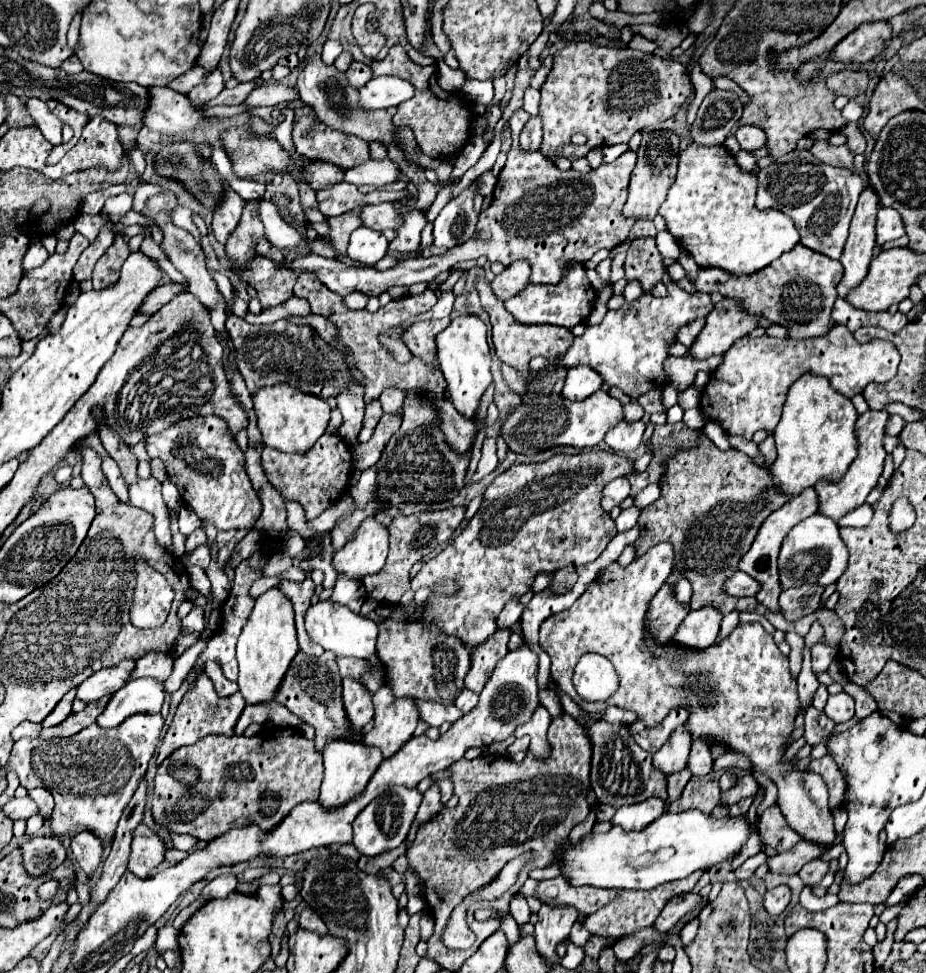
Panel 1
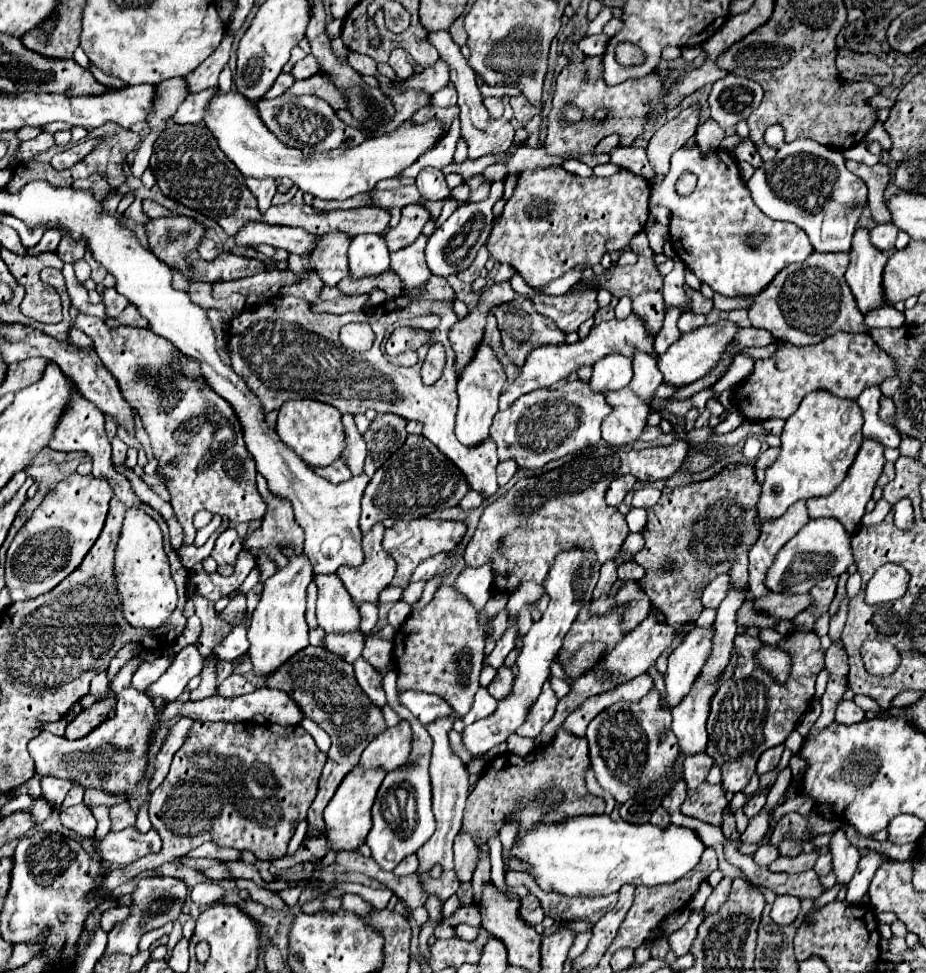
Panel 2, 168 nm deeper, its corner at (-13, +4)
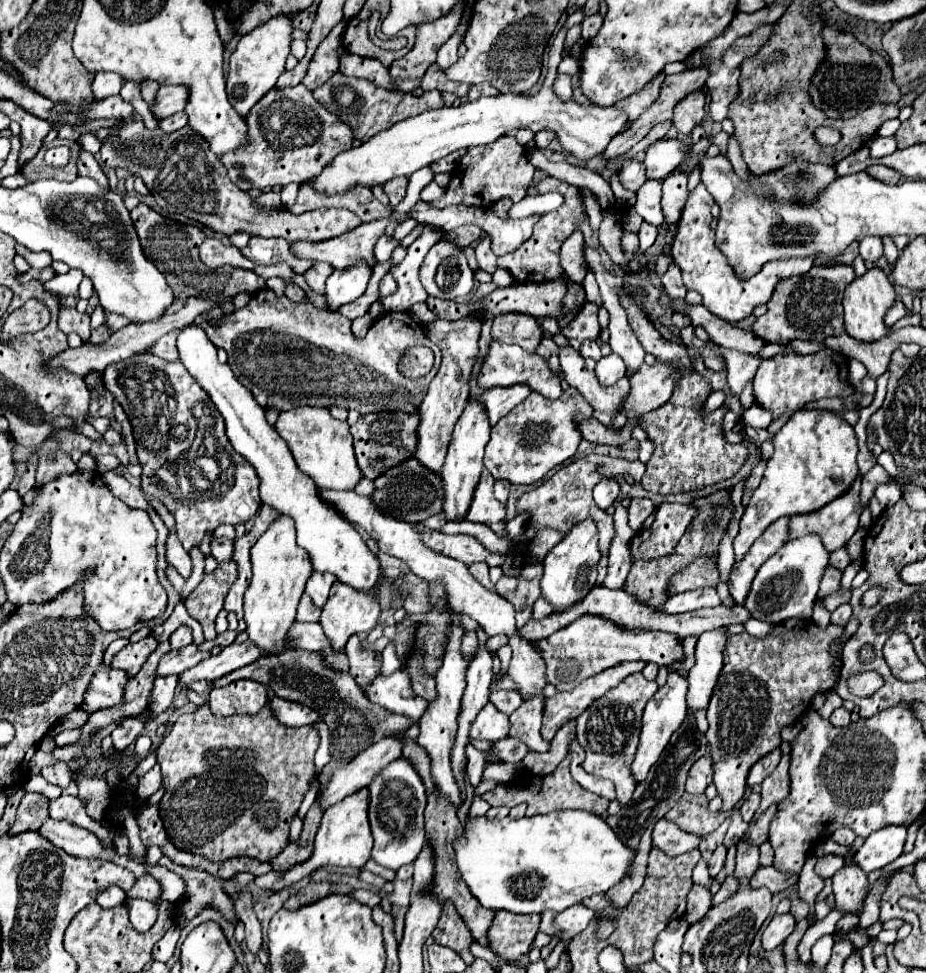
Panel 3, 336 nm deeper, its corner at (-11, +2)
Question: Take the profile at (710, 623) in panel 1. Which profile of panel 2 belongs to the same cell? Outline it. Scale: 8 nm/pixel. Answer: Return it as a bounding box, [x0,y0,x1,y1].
[666,626,714,708]

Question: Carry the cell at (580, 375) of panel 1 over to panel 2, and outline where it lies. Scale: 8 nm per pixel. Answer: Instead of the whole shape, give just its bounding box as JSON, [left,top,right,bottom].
[590,354,632,392]

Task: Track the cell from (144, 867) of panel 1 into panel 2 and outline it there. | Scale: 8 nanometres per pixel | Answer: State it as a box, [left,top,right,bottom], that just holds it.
[96,826,160,866]

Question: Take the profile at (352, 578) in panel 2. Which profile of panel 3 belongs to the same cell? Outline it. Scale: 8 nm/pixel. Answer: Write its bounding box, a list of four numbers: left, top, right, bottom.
[318,582,380,652]

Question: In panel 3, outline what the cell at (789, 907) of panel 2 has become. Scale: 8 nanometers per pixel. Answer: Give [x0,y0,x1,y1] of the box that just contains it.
[762,914,794,950]

